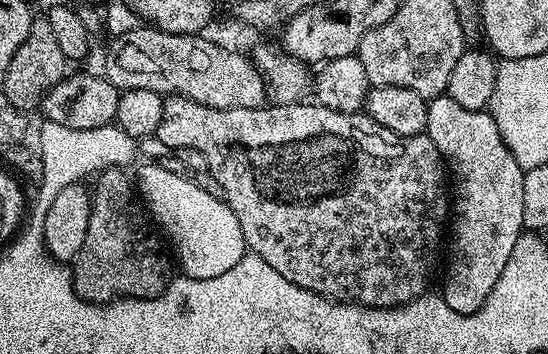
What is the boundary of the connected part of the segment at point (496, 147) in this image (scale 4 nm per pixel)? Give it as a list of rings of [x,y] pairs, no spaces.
[[[433,98],[428,101],[428,115],[426,117],[426,126],[424,127],[424,132],[430,138],[430,142],[434,142],[434,146],[439,150],[441,156],[444,157],[445,165],[450,169],[451,175],[452,172],[456,175],[456,200],[454,196],[454,203],[450,208],[450,240],[452,236],[452,253],[448,256],[448,269],[444,272],[444,289],[442,289],[442,295],[444,297],[444,301],[446,302],[446,306],[450,306],[450,310],[454,310],[458,314],[474,314],[477,310],[480,309],[481,306],[486,302],[486,298],[490,298],[490,290],[494,290],[494,282],[498,282],[498,277],[502,275],[502,270],[506,270],[506,262],[510,262],[510,254],[514,254],[514,246],[517,242],[522,239],[522,233],[525,231],[524,219],[522,218],[522,186],[524,185],[524,173],[525,169],[520,167],[520,164],[514,158],[514,154],[507,148],[504,144],[504,139],[502,138],[502,134],[498,130],[498,126],[494,122],[494,118],[492,117],[491,112],[487,110],[471,112],[470,110],[463,109],[462,106],[458,104],[458,102],[451,100],[449,98]]]

